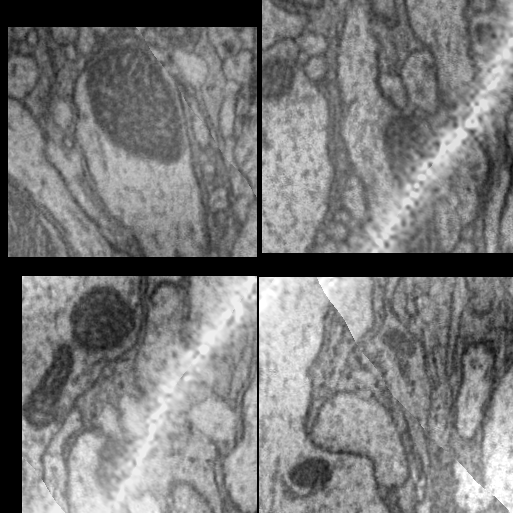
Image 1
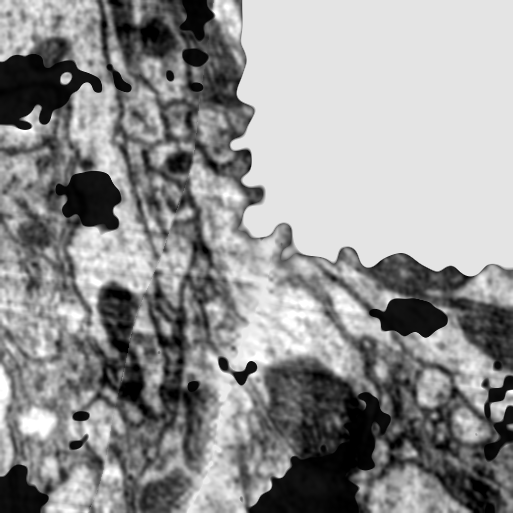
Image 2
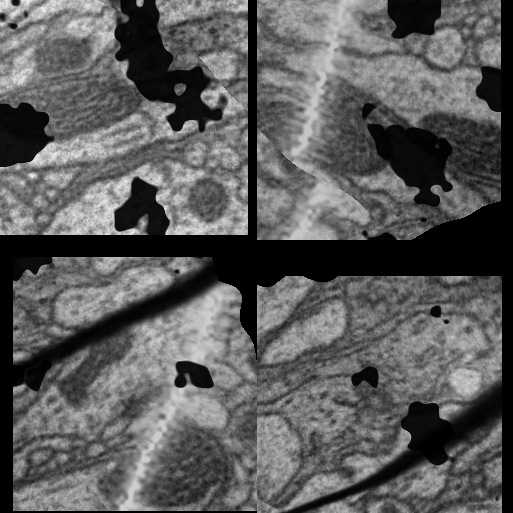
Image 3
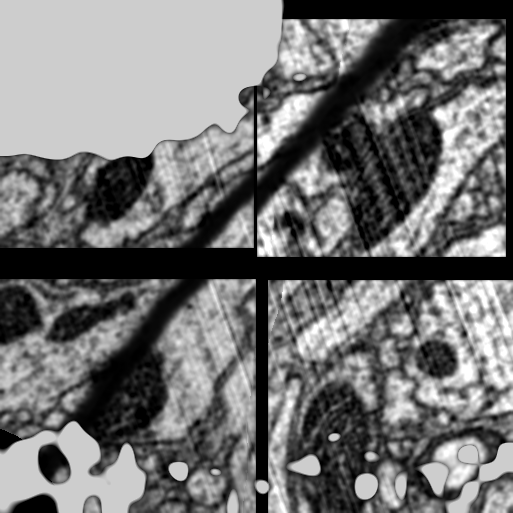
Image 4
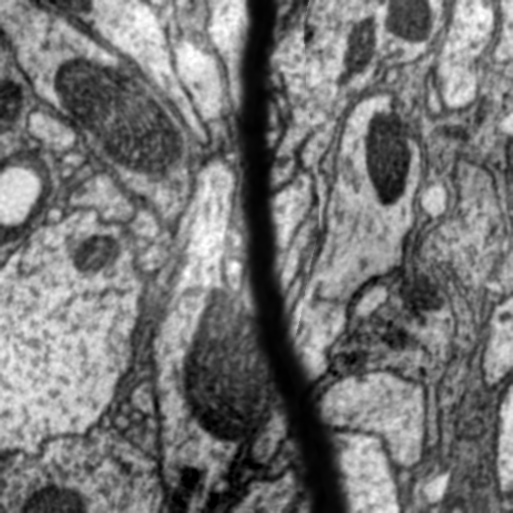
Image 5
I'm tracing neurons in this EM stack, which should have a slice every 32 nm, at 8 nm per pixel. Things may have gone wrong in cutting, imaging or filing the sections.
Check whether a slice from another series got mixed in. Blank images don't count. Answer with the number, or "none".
none

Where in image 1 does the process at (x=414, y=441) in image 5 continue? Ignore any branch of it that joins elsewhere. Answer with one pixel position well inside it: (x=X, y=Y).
(x=346, y=424)

